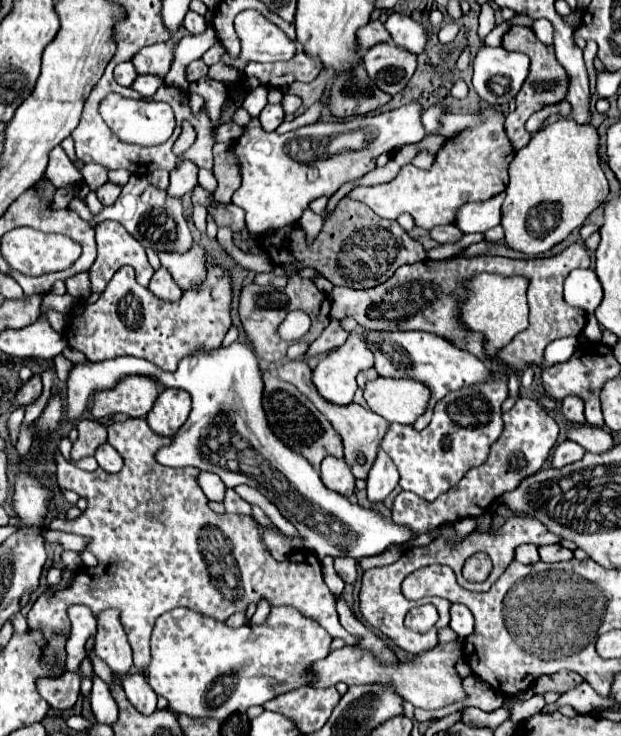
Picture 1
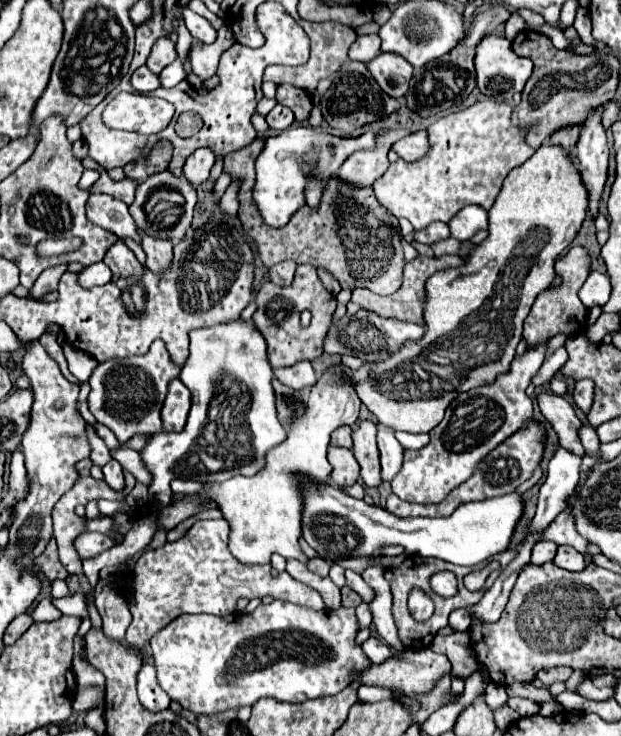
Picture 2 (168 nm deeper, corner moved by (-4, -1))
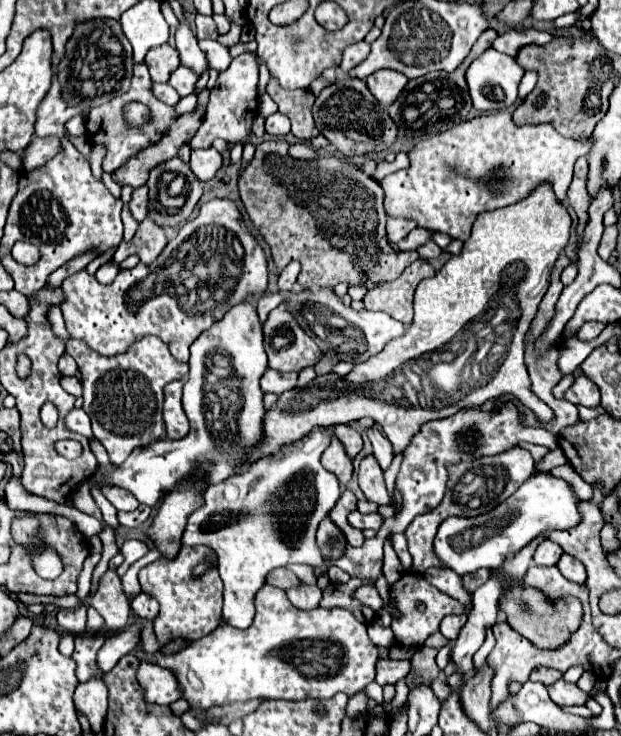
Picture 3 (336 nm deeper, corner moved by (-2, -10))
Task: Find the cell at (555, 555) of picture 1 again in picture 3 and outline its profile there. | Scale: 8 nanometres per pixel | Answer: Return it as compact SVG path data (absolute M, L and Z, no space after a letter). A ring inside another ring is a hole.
M562 554L562 558L558 560L558 570L560 574L566 578L566 580L572 580L576 584L584 584L586 582L586 570L582 566L580 560L576 560L574 556L570 554Z

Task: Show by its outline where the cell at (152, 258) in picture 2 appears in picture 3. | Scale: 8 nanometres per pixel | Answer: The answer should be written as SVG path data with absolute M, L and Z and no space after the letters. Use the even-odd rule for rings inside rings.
M144 220L138 224L138 230L130 242L122 242L114 252L114 260L122 262L122 252L136 252L142 264L152 264L164 246L168 244L164 230L156 226L152 220Z

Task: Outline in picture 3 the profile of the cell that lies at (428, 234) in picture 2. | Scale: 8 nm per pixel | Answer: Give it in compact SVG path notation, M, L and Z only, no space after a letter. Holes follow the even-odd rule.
M414 228L404 240L398 242L400 250L418 250L422 244L426 244L428 240L432 240L432 234L424 228Z

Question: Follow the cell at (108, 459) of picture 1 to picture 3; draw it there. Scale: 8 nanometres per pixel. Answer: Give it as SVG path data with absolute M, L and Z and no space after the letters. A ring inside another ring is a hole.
M102 486L102 494L116 506L116 510L136 510L138 500L120 486Z

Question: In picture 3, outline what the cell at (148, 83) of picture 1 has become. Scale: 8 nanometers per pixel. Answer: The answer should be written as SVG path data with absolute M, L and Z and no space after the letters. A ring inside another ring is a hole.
M178 66L172 74L170 74L170 80L168 84L180 94L180 96L188 96L194 92L194 84L198 80L198 74L194 74L190 68L186 66Z

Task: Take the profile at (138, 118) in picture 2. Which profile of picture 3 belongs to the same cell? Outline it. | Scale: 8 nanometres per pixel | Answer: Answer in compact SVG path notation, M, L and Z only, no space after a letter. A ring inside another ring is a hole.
M128 102L128 106L124 106L124 122L128 128L142 128L146 124L152 122L150 118L150 110L140 104L140 102Z

